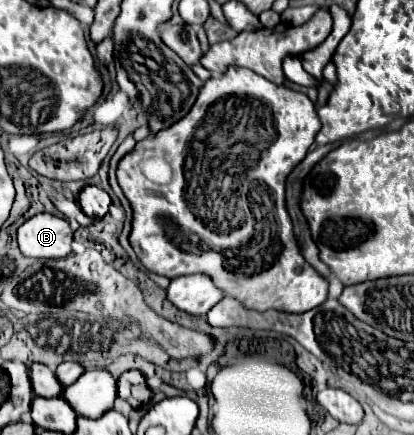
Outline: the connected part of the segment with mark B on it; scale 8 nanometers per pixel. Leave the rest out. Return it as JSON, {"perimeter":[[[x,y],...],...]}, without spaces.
{"perimeter":[[[36,214],[18,228],[18,248],[28,258],[64,258],[70,254],[72,228],[54,214]]]}

